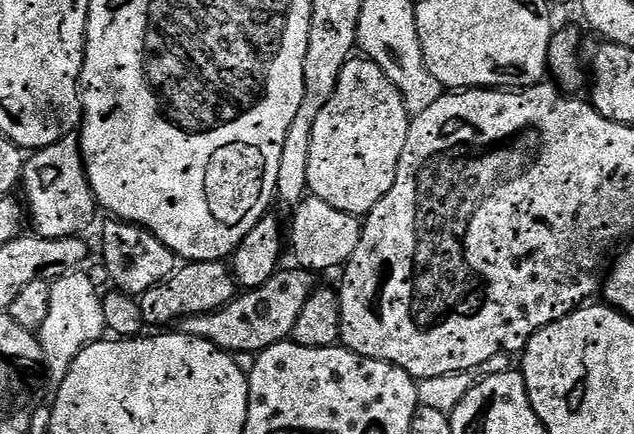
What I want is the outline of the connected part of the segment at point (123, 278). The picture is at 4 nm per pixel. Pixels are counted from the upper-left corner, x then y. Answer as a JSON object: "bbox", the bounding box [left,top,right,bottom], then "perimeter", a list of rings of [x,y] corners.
{"bbox":[102,219,179,298],"perimeter":[[[107,219],[102,228],[102,264],[106,267],[106,276],[111,280],[117,291],[125,292],[127,296],[140,298],[152,286],[164,282],[179,267],[179,257],[174,255],[160,238],[152,235],[147,228],[139,224],[129,224],[126,220]]]}

